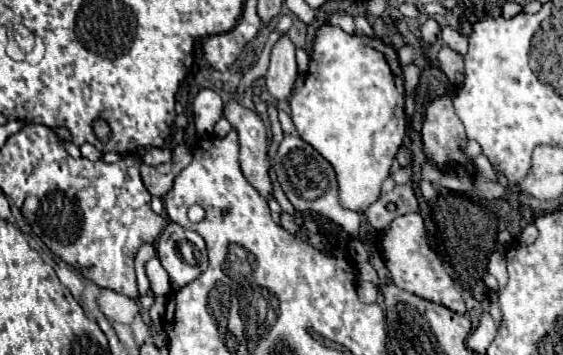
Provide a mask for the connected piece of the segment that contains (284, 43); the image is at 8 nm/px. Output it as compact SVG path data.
M281 37L273 45L269 69L265 73L267 91L275 101L289 101L295 93L295 79L297 79L295 47L287 37Z

